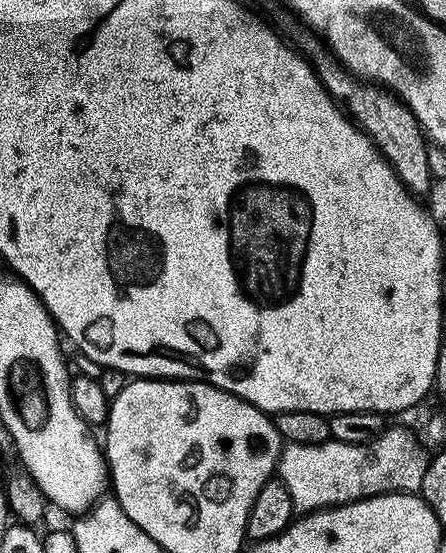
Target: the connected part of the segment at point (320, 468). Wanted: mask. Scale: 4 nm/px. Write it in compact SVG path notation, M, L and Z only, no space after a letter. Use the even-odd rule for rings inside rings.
M402 426L383 429L374 439L364 444L344 444L343 442L321 442L320 444L300 444L287 442L278 457L276 474L288 488L295 511L313 512L327 506L343 506L346 502L359 502L361 498L374 498L377 494L413 494L421 491L424 468L428 468L430 454L423 439L417 433Z

